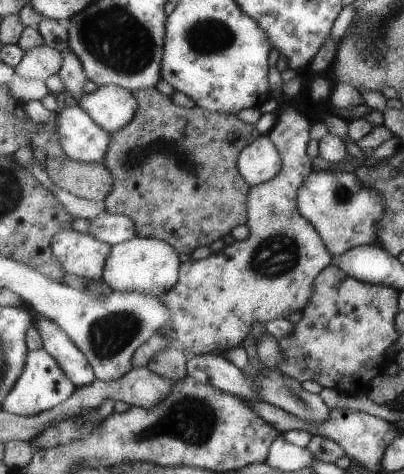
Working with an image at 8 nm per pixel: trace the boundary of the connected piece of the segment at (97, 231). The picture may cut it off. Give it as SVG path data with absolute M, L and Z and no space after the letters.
M105 211L90 220L92 234L109 245L117 245L138 235L136 223L125 213Z

